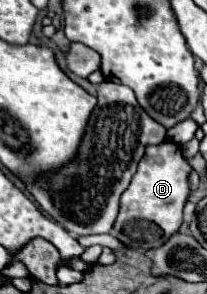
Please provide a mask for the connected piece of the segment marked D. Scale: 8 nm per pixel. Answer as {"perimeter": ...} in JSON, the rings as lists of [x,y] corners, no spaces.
{"perimeter":[[[167,140],[161,146],[149,146],[145,156],[139,162],[139,168],[121,196],[119,216],[113,224],[111,236],[115,236],[121,244],[137,250],[153,250],[159,248],[173,236],[183,220],[183,206],[191,194],[189,162],[181,154],[181,146]]]}

